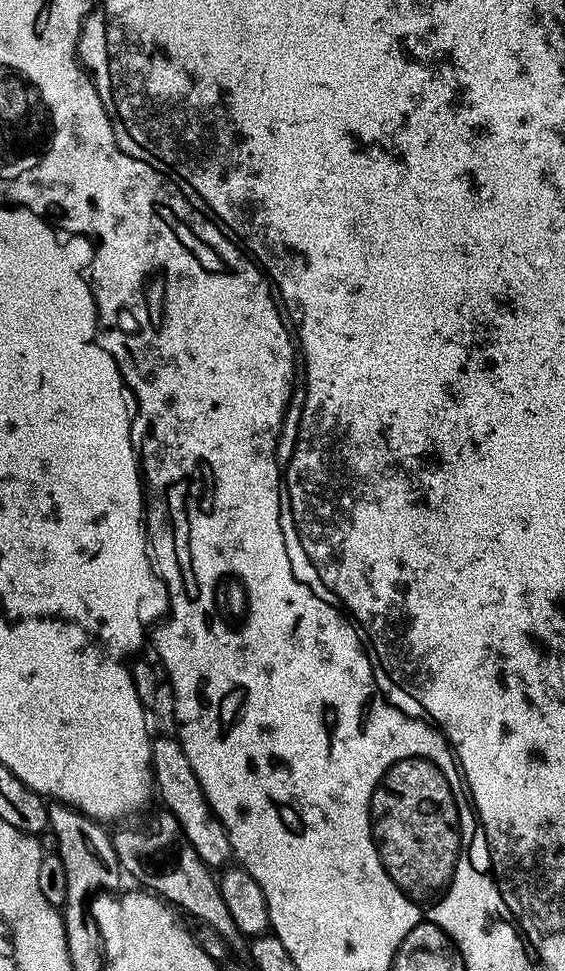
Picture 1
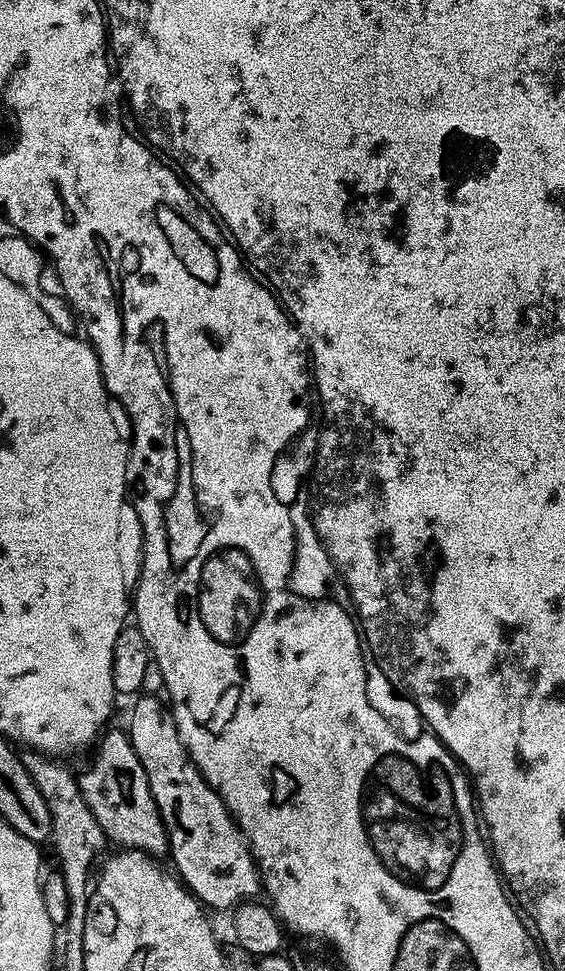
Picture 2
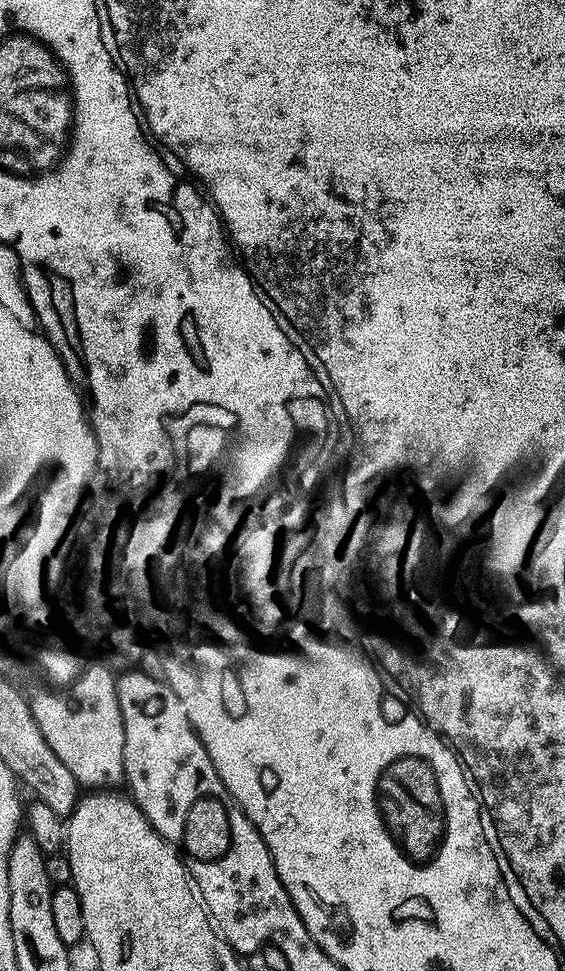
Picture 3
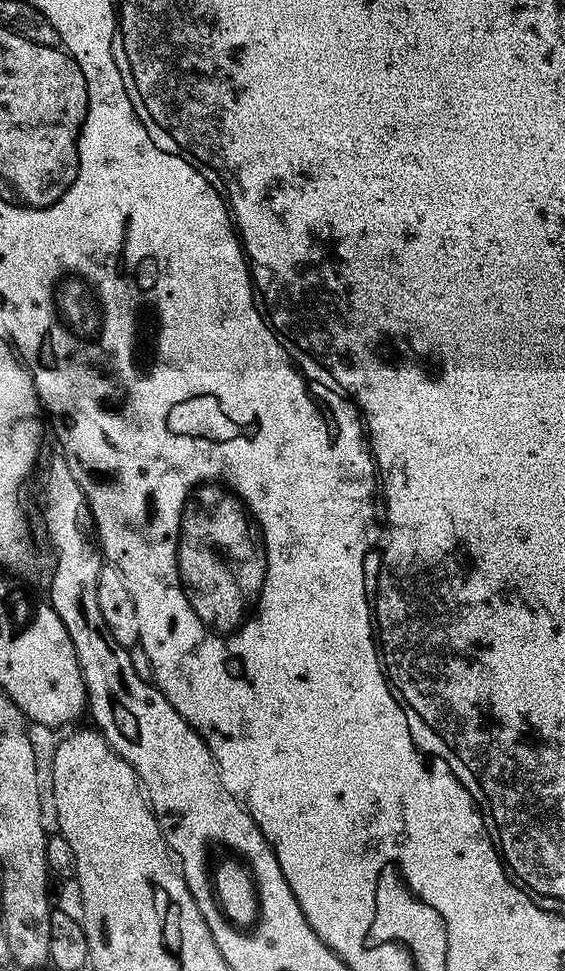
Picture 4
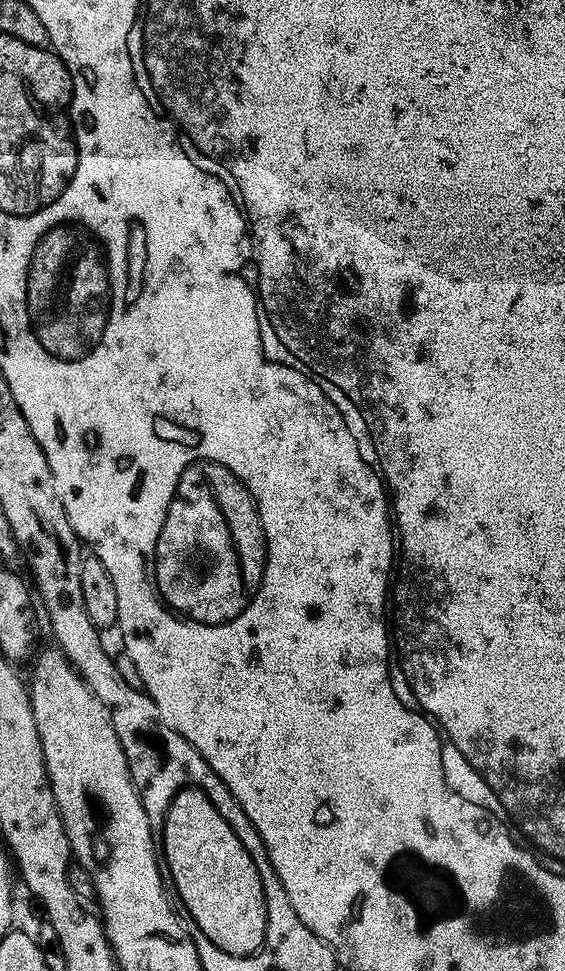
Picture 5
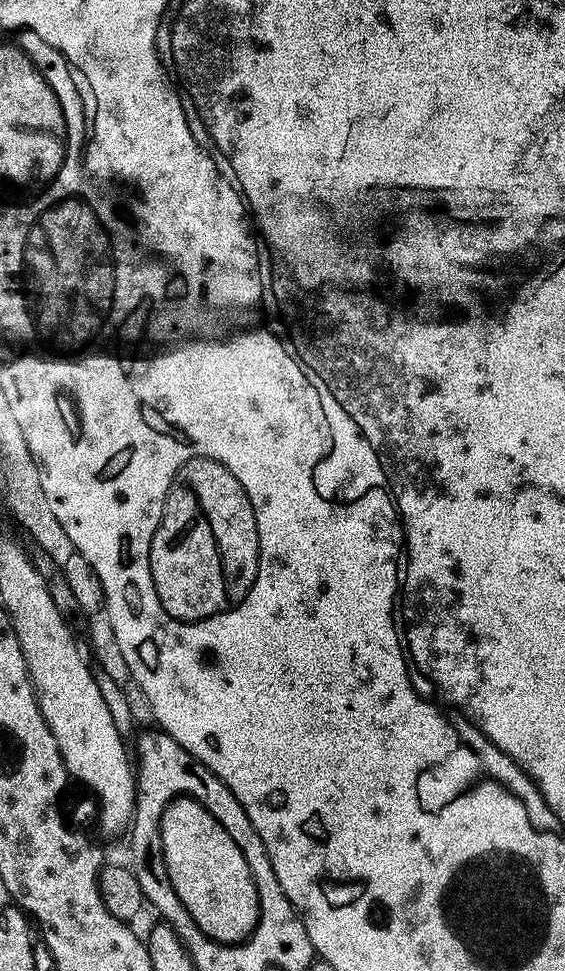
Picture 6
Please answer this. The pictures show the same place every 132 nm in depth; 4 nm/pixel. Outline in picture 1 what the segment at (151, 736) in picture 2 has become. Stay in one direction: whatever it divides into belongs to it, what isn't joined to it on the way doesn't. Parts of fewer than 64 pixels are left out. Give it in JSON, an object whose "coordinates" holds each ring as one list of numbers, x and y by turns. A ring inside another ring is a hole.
{"coordinates":[[157,739,153,743,152,771,156,774,159,799,160,796,164,799,164,804,168,807,165,809,176,817,184,832,184,837,188,839,190,846,194,846,198,858,202,858,202,862,206,862,206,866,210,869,223,869,229,863,227,860,231,861,234,856,230,846,230,838,226,834,222,822,208,805,206,794,194,774,194,766,190,766,190,758,186,758,184,747,180,745,179,739]]}

